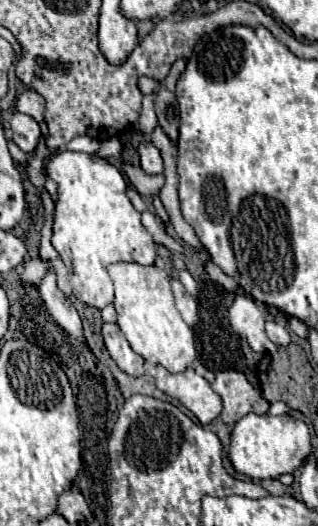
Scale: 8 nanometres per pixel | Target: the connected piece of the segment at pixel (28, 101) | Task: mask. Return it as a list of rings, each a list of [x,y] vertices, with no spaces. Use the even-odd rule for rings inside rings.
[[[27,89],[27,91],[23,91],[23,93],[19,95],[19,99],[17,99],[17,109],[19,109],[21,113],[31,115],[37,123],[41,123],[41,121],[43,121],[45,101],[43,101],[43,97],[41,97],[39,93]]]

